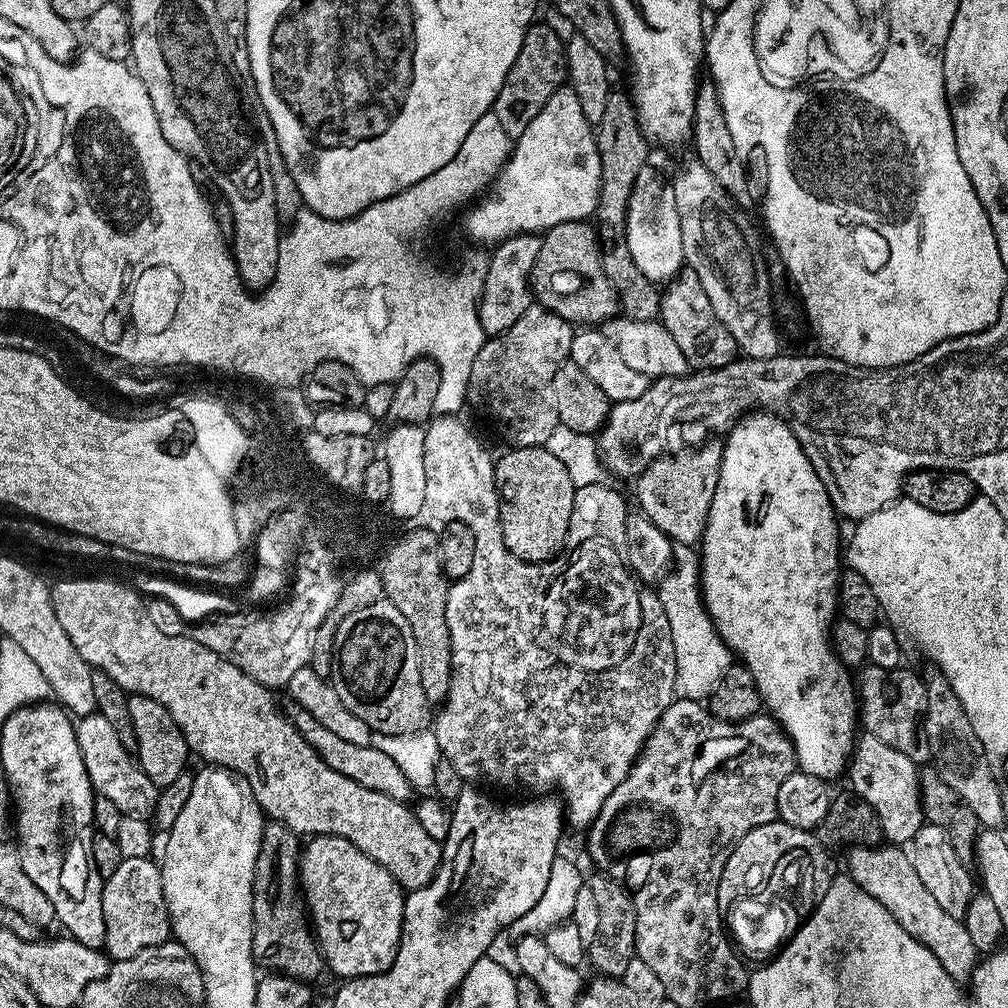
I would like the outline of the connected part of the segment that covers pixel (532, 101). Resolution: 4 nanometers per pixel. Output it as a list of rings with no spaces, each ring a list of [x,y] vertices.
[[[534,22],[526,30],[522,38],[522,50],[518,50],[518,58],[514,58],[514,66],[510,66],[510,74],[506,74],[506,82],[502,82],[502,90],[498,90],[498,98],[492,104],[491,112],[502,122],[502,130],[510,137],[518,137],[524,133],[526,126],[534,122],[538,110],[550,102],[550,98],[560,88],[565,87],[568,79],[568,63],[564,53],[566,44],[548,24]]]

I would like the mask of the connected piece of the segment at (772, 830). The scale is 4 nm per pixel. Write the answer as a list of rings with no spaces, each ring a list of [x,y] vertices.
[[[780,819],[771,820],[756,826],[742,838],[726,860],[722,868],[722,874],[718,882],[718,906],[722,912],[726,912],[738,901],[748,896],[756,895],[767,887],[768,880],[776,868],[776,864],[782,856],[794,850],[794,848],[811,848],[817,843],[815,833],[811,829],[790,826]]]

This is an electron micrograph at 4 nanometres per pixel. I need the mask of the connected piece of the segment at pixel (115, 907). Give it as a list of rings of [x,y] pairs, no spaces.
[[[124,858],[118,870],[114,870],[114,874],[104,881],[102,918],[106,918],[103,951],[113,961],[134,958],[134,954],[169,940],[172,924],[168,920],[160,866],[155,859]]]

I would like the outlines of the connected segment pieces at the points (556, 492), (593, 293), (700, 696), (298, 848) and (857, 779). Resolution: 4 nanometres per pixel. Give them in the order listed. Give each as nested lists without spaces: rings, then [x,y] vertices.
[[[544,446],[538,448],[513,447],[504,457],[495,461],[496,488],[500,495],[500,524],[504,547],[510,550],[512,556],[517,556],[526,564],[542,564],[551,560],[561,551],[568,538],[570,514],[574,510],[574,494],[576,486],[570,480],[566,466],[554,458]]]
[[[562,222],[549,228],[540,236],[538,262],[532,271],[532,295],[535,303],[558,314],[573,326],[600,326],[620,312],[620,299],[616,296],[614,286],[610,286],[610,278],[606,278],[602,270],[597,229],[593,225],[591,228],[590,225],[588,222]]]
[[[691,544],[675,545],[672,554],[671,568],[658,584],[658,595],[666,610],[666,618],[670,622],[670,638],[674,642],[674,662],[676,663],[676,690],[683,699],[707,701],[713,690],[724,680],[729,668],[734,663],[734,653],[724,644],[724,639],[716,632],[712,619],[704,610],[704,602],[700,591],[700,557],[697,549]]]
[[[265,823],[252,883],[252,960],[257,969],[313,982],[325,971],[300,890],[302,840],[284,824]]]
[[[861,733],[855,741],[853,753],[848,763],[848,779],[853,793],[869,802],[878,814],[881,835],[893,845],[911,843],[908,828],[916,820],[924,819],[924,808],[920,805],[920,778],[917,761],[895,750],[880,739],[868,733]]]

